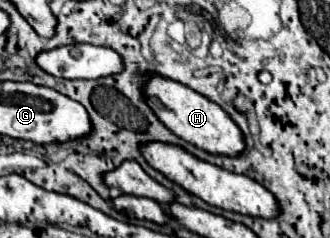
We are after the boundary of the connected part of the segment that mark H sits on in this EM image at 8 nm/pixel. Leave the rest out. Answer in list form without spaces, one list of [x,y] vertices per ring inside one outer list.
[[[149,74],[149,82],[145,86],[145,98],[159,120],[175,132],[179,138],[195,144],[197,148],[215,154],[215,156],[239,156],[245,150],[245,136],[241,128],[231,120],[231,116],[209,98],[197,94],[195,90],[187,88],[185,84],[173,82],[169,78],[161,78]]]

